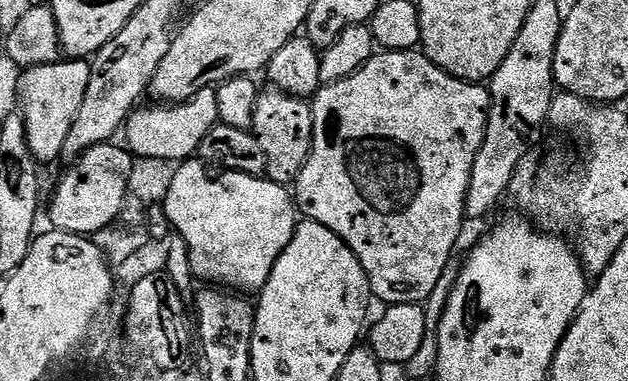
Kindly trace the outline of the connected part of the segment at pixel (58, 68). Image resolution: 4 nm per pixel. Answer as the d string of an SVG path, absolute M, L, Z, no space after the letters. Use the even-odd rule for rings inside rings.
M59 60L43 66L31 66L21 75L18 89L18 102L22 119L26 121L28 148L40 164L59 161L62 158L64 140L80 104L84 104L84 92L88 92L91 63L86 60Z

